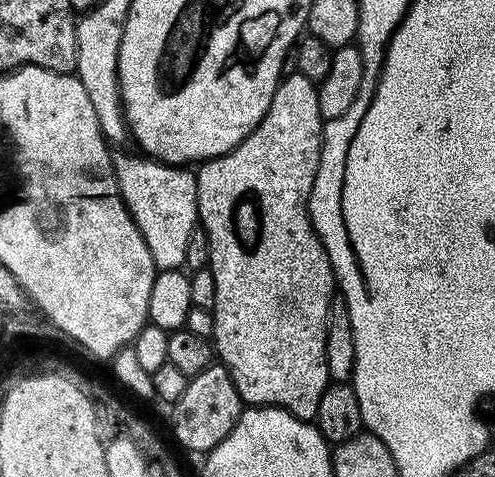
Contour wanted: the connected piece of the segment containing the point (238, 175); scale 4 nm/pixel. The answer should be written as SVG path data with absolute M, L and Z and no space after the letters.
M301 72L284 77L277 83L275 94L271 98L271 106L267 106L267 114L255 126L255 130L239 146L235 146L225 156L216 156L214 160L204 161L196 169L197 178L197 219L204 228L209 239L209 267L215 274L215 306L211 310L215 330L212 345L215 356L225 365L235 382L235 390L239 390L242 401L249 406L268 406L283 408L293 416L310 422L316 421L319 410L319 398L323 398L323 390L330 386L327 370L327 322L329 307L335 295L335 277L333 263L329 260L327 250L321 245L321 239L313 228L309 217L309 191L313 189L315 174L321 161L321 137L325 130L325 121L321 119L319 110L319 94L317 84Z

